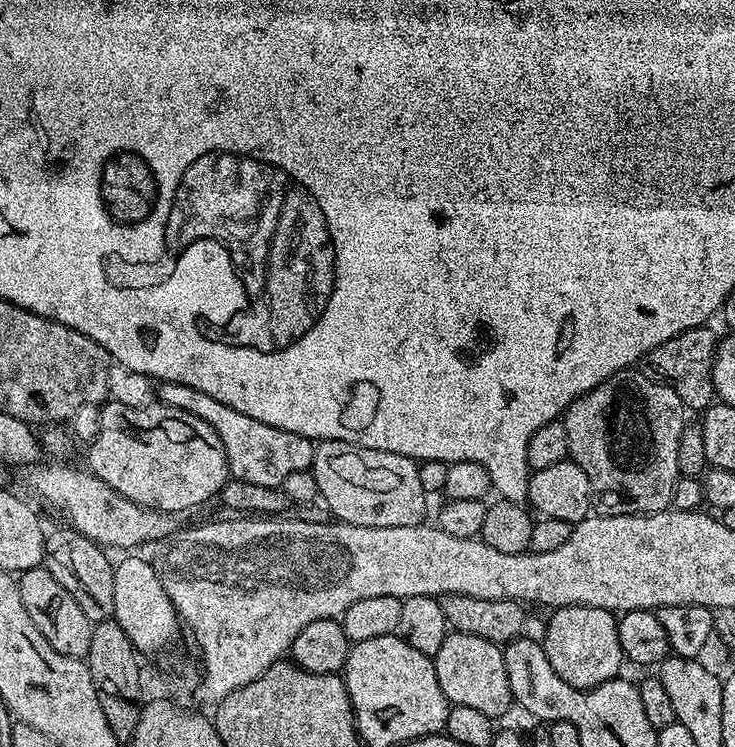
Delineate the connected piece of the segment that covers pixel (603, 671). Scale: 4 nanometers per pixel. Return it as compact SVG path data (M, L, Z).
M572 604L568 608L555 609L551 615L544 628L542 643L558 678L570 682L575 688L593 688L621 675L620 664L623 665L625 659L618 642L617 613L589 604Z

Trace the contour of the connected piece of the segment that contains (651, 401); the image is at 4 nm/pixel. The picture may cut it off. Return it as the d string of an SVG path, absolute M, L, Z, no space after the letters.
M625 370L615 372L610 378L606 378L606 382L602 382L598 386L594 386L594 390L590 390L586 394L582 394L574 402L568 404L568 408L564 411L562 417L566 426L566 442L568 443L568 454L570 459L578 464L586 472L586 477L589 479L589 485L592 487L595 499L600 499L599 511L606 516L635 516L645 512L667 512L672 503L672 495L674 494L677 481L681 475L678 466L678 448L679 440L685 430L686 409L682 398L678 398L678 394L674 394L674 390L670 390L670 386L659 384L656 380L646 378L643 371L640 370Z

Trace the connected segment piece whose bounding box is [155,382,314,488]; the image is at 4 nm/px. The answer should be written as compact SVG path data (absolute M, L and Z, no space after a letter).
M163 382L157 388L160 389L155 399L159 403L169 404L202 418L202 422L209 424L214 434L222 438L231 479L254 482L267 488L280 488L289 474L311 469L314 444L305 436L290 434L290 430L278 430L274 426L266 426L266 422L246 418L246 414L238 414L238 410L230 410L230 406L218 402L218 398L210 398L210 394L194 390L194 386L182 386L182 382Z

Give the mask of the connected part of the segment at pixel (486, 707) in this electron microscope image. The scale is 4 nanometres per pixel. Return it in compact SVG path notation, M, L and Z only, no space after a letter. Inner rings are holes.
M449 631L446 642L442 642L442 650L438 650L434 658L434 663L438 674L438 686L442 686L442 694L448 700L449 705L470 706L493 718L499 718L508 707L513 707L510 678L506 678L506 662L501 645L490 642L486 638L478 638L474 634Z

